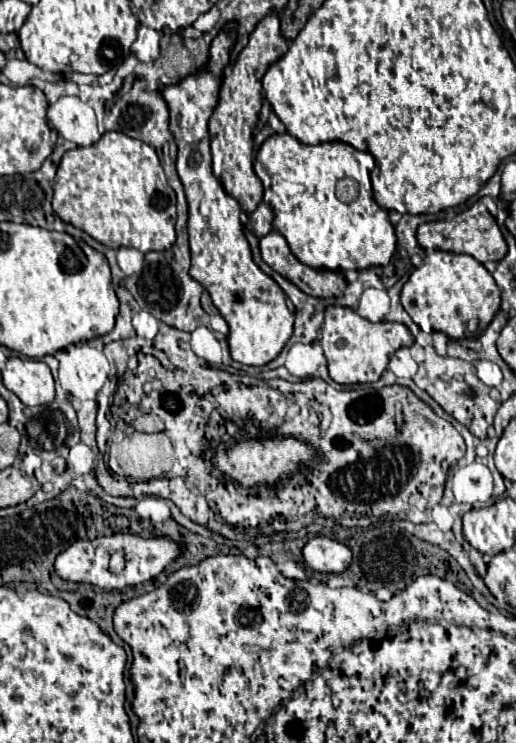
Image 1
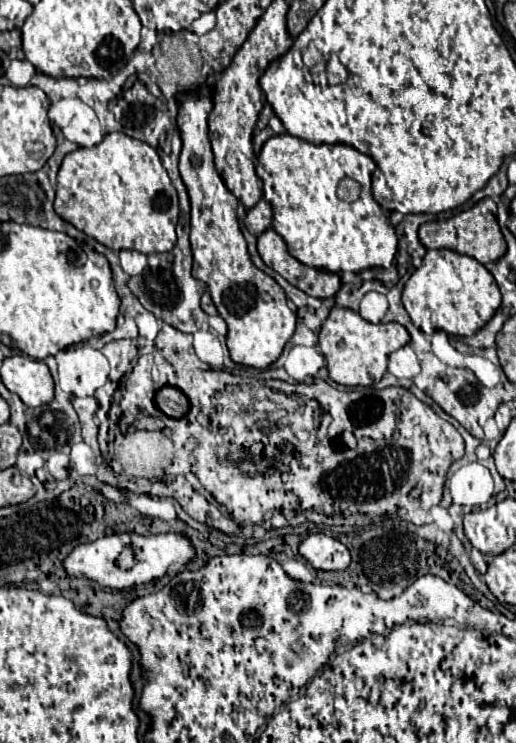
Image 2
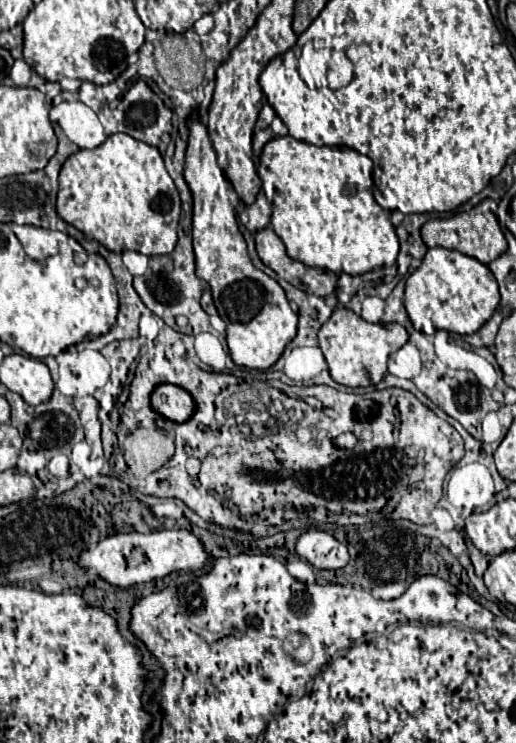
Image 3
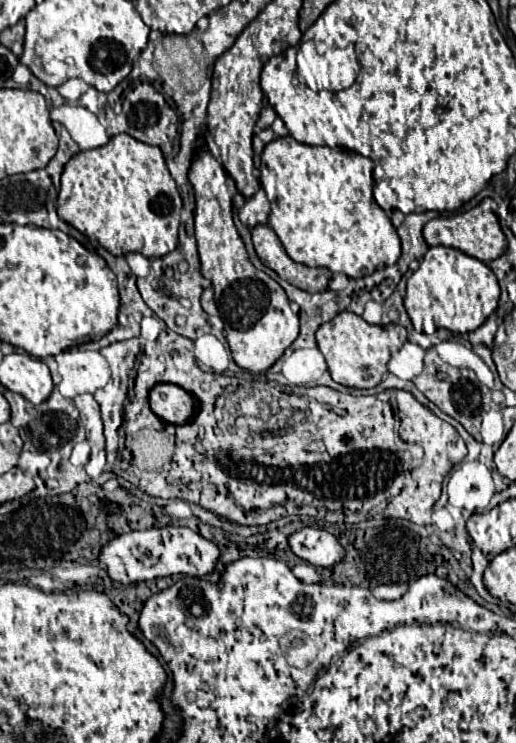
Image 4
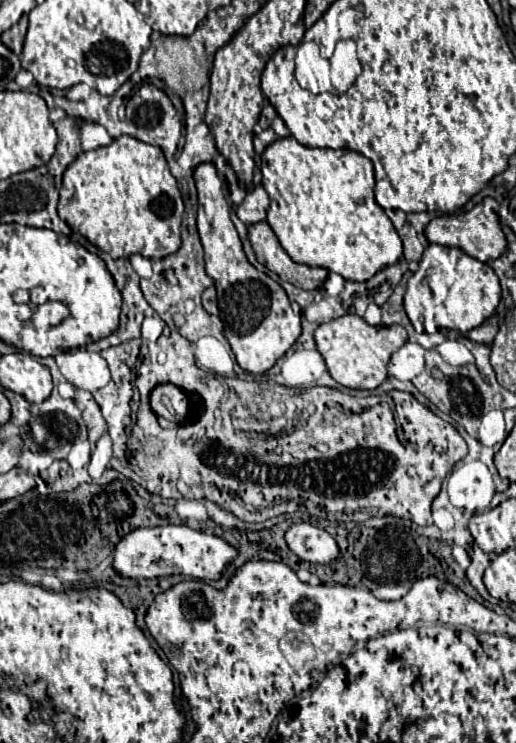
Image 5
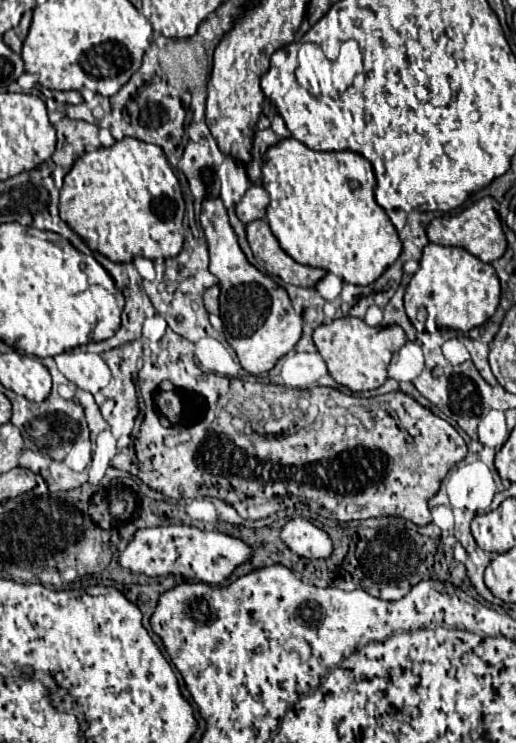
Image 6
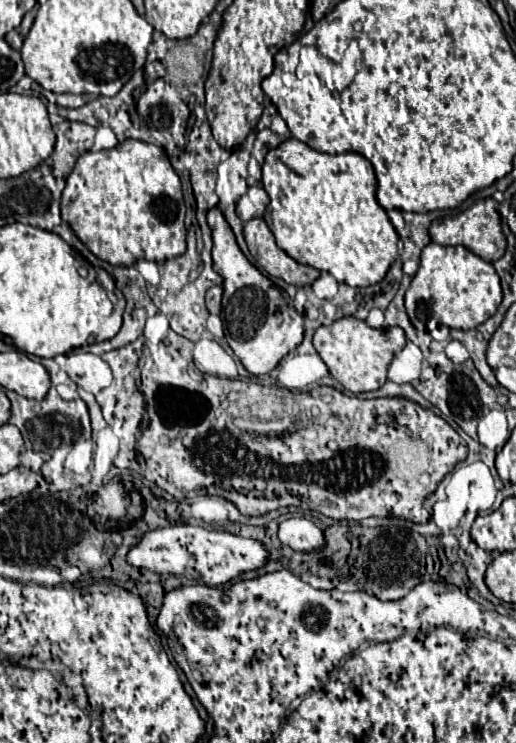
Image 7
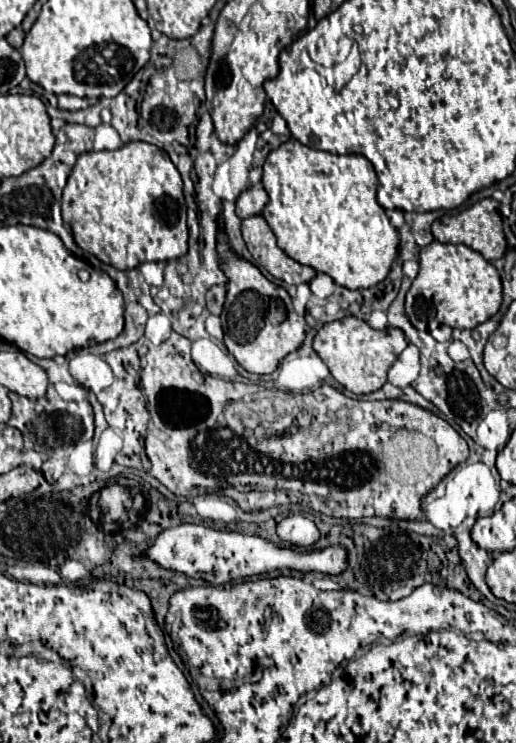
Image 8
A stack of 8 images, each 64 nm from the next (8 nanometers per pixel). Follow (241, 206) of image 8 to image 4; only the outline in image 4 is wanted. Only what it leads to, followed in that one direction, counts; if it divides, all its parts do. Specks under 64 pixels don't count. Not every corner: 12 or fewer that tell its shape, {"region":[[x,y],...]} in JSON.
{"region":[[260,188],[238,210],[248,228],[266,224],[270,202]]}

